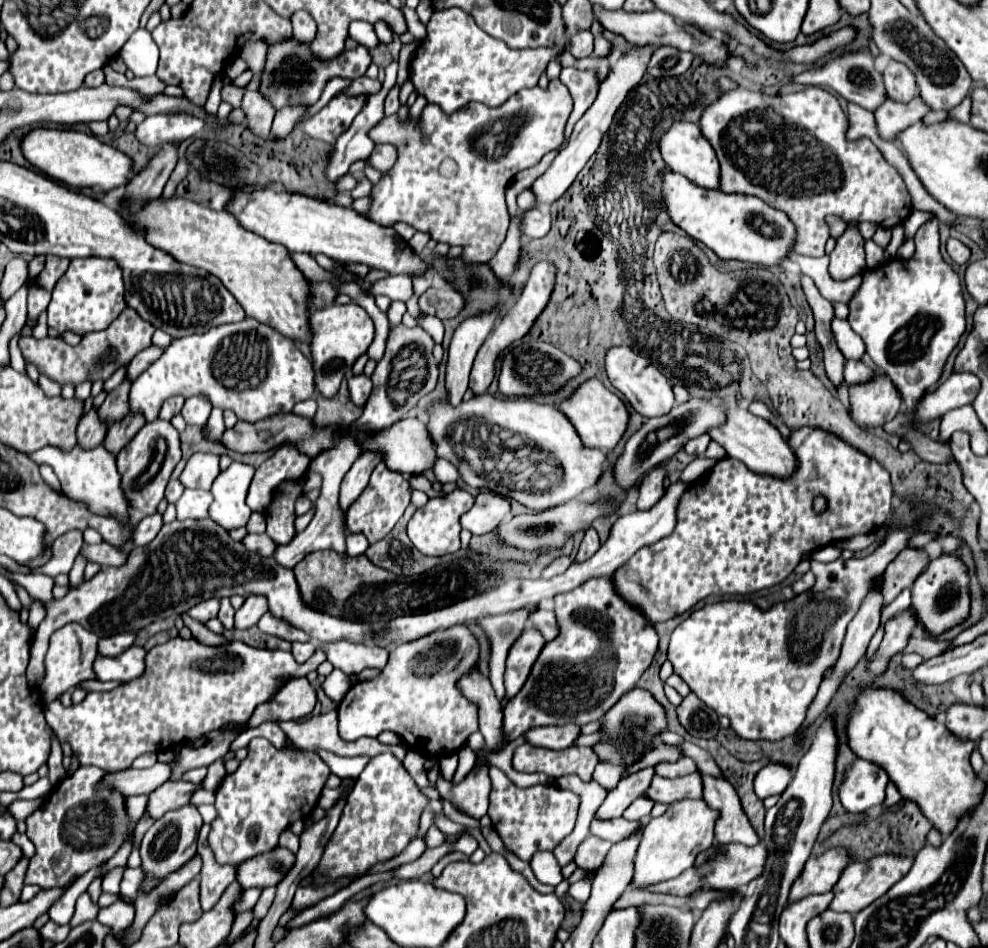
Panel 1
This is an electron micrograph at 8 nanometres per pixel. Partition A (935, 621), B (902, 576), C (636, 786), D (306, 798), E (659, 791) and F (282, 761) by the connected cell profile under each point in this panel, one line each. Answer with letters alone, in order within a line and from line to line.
A
B
C
D F
E

